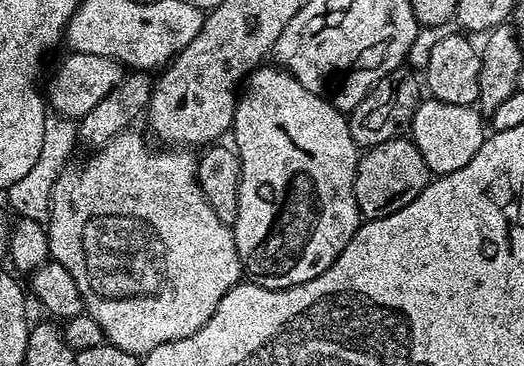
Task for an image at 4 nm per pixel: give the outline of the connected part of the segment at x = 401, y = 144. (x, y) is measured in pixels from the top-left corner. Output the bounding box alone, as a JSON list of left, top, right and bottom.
[354,136,431,219]

